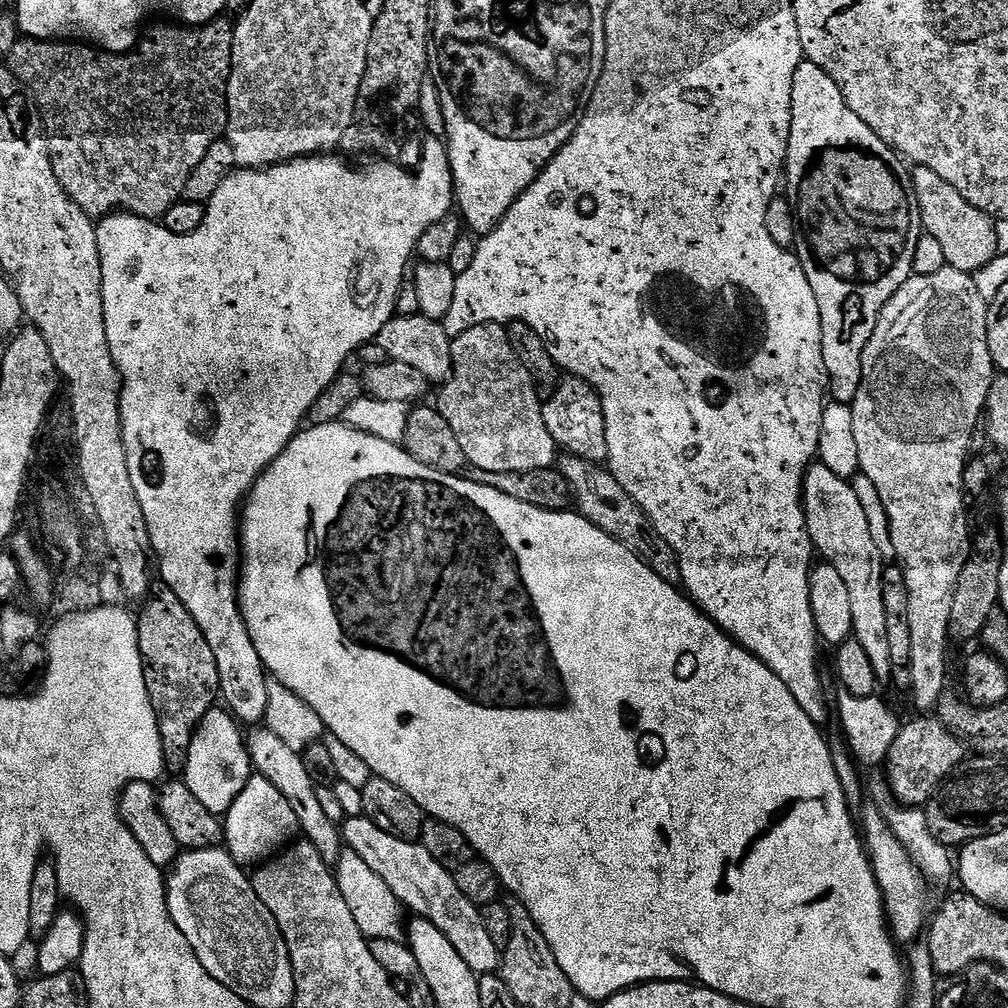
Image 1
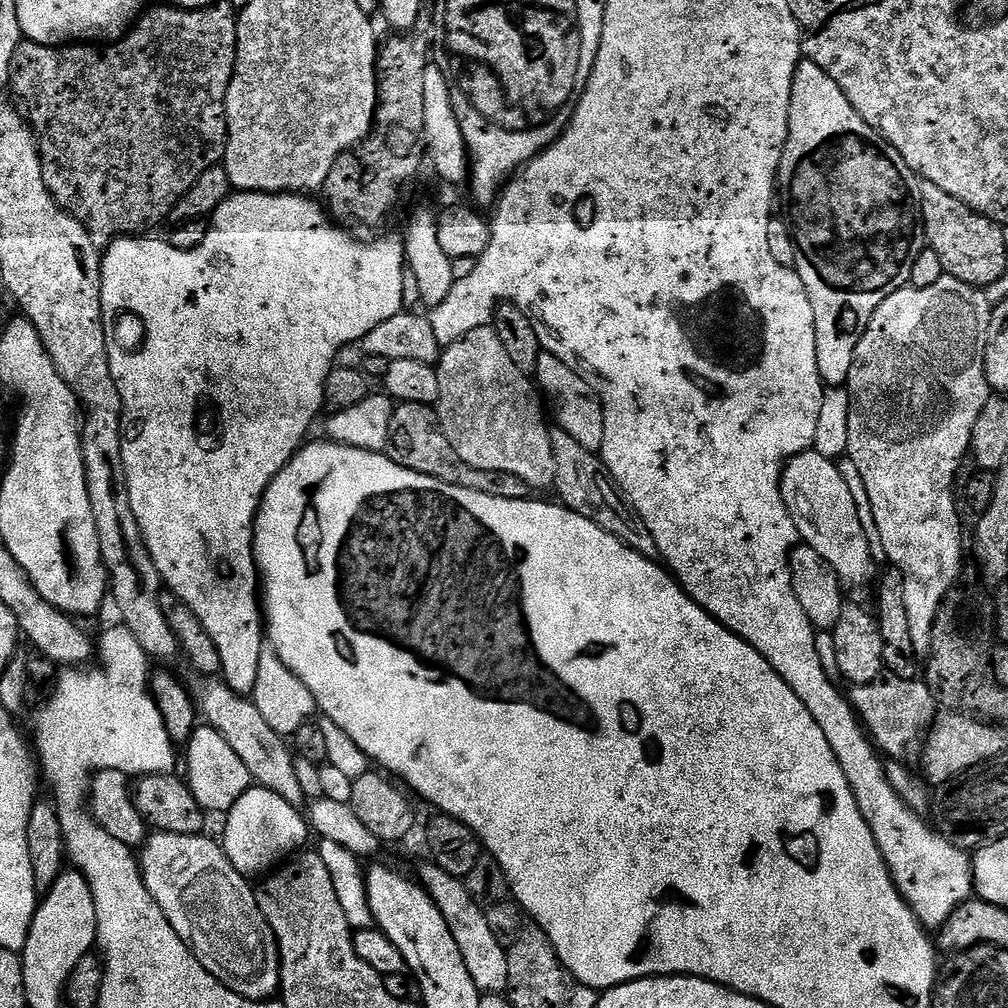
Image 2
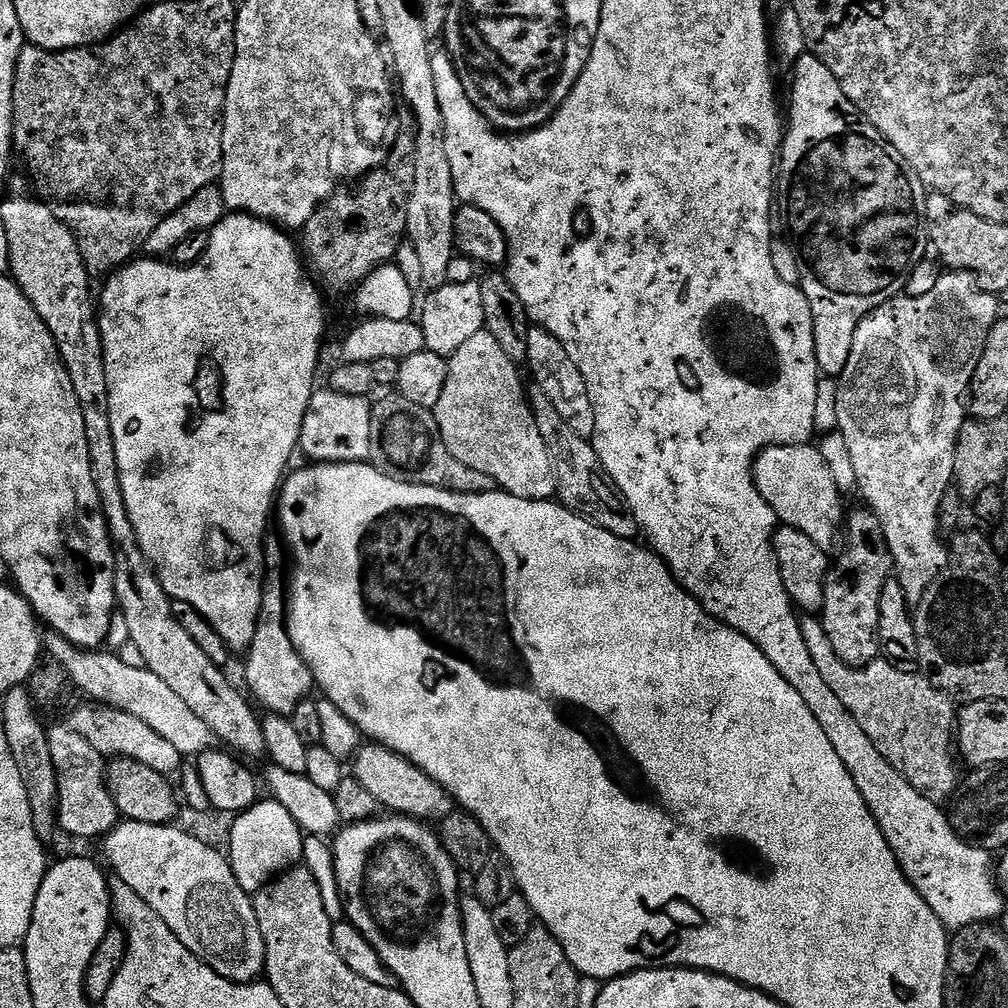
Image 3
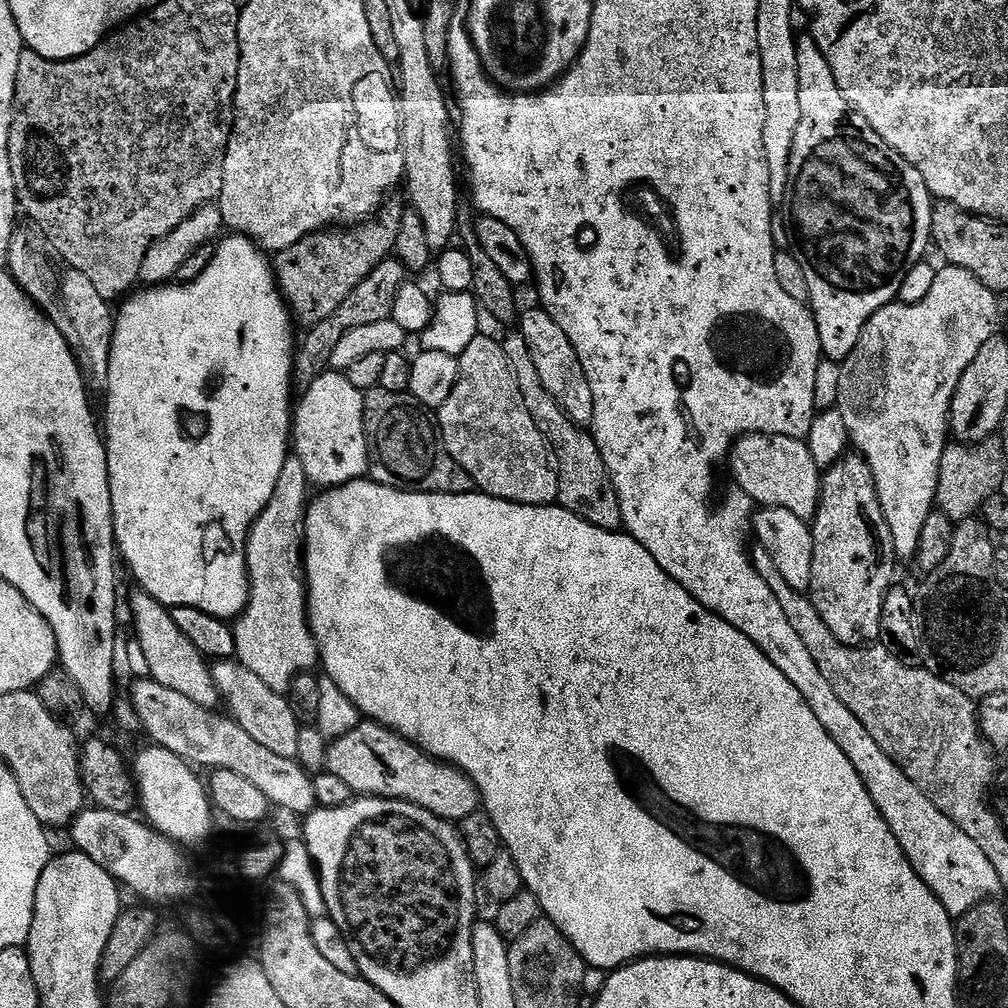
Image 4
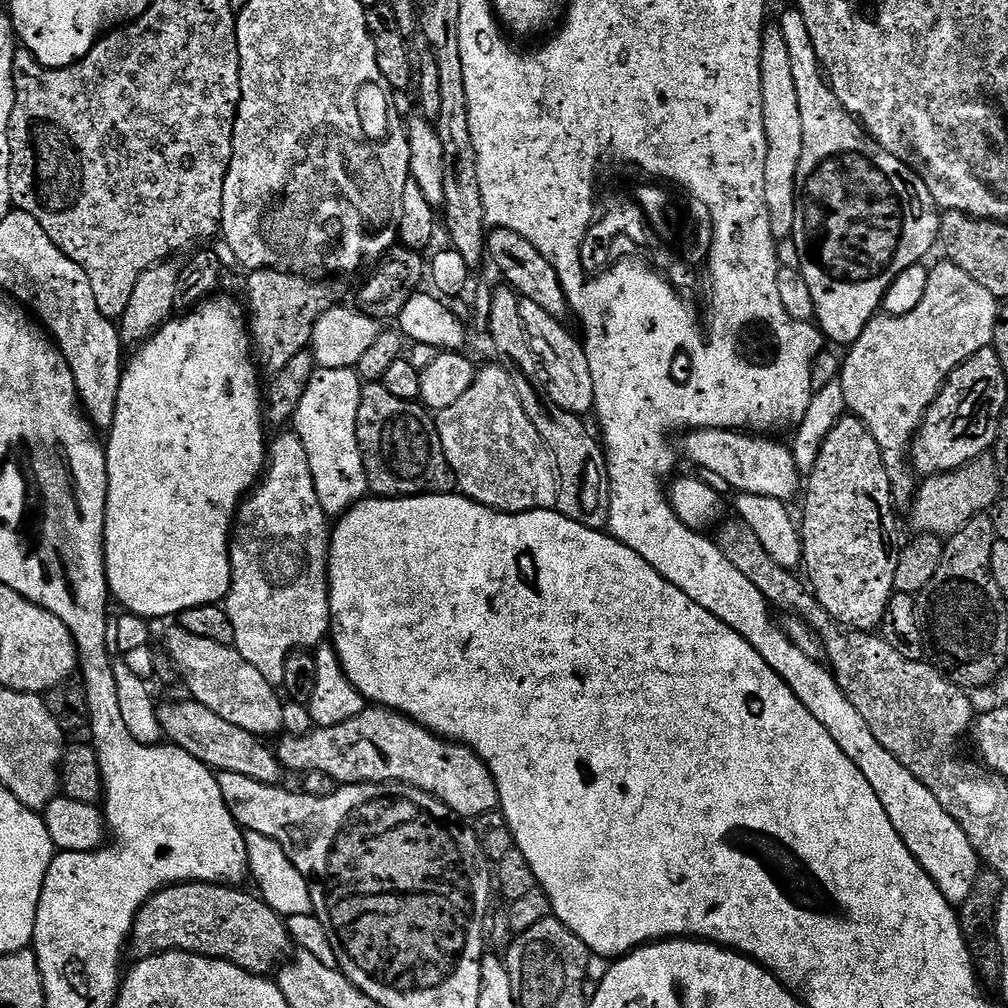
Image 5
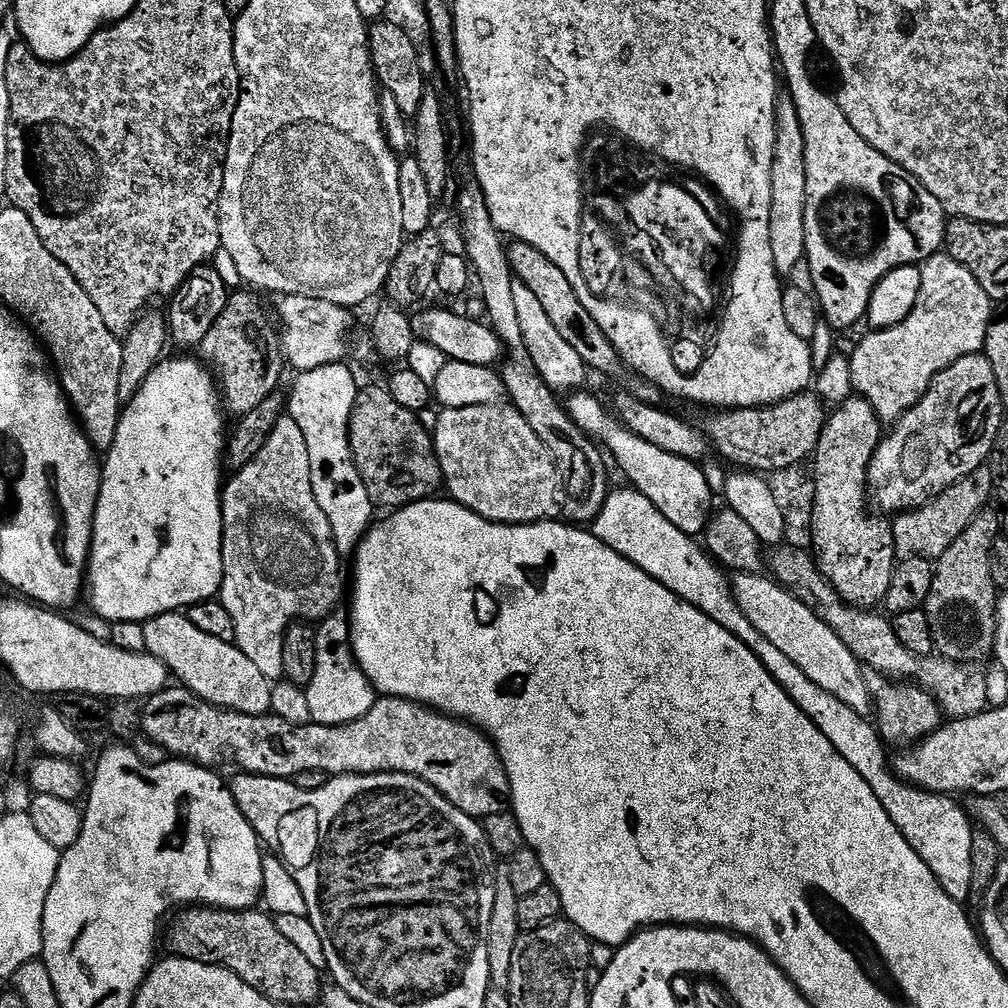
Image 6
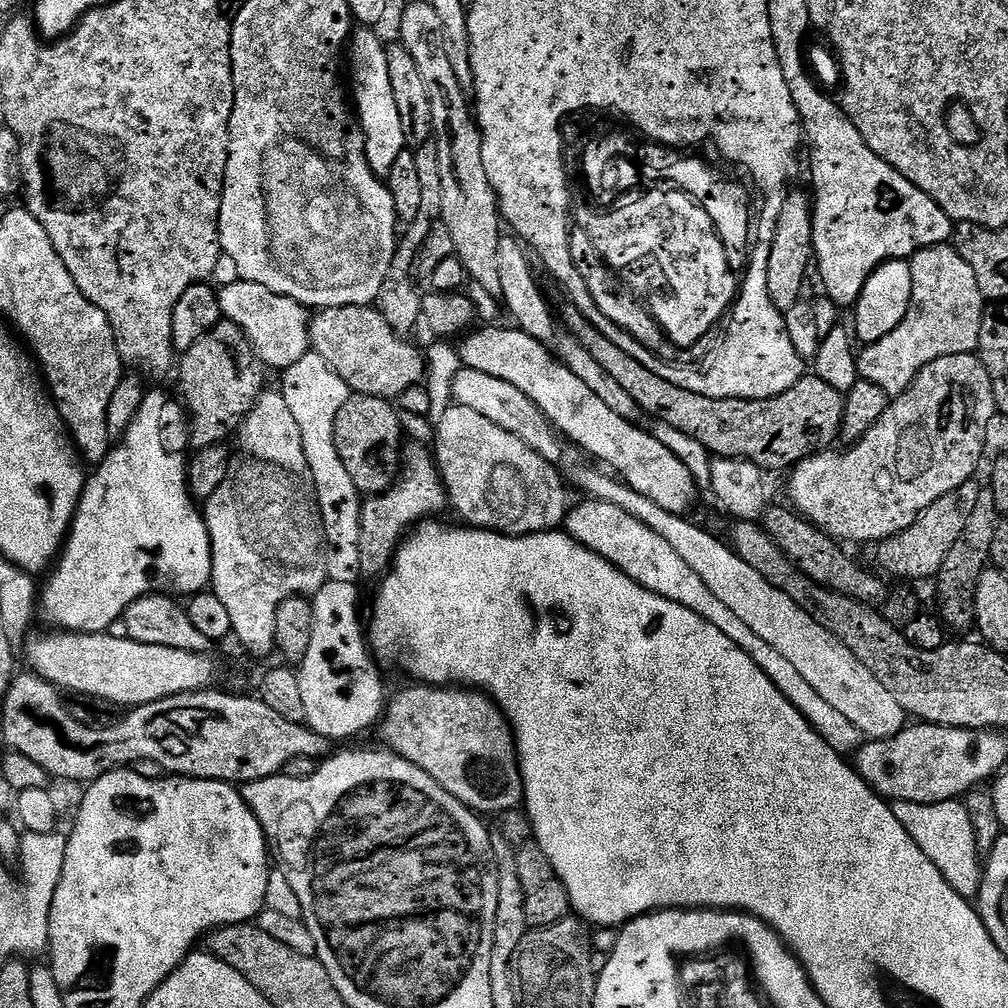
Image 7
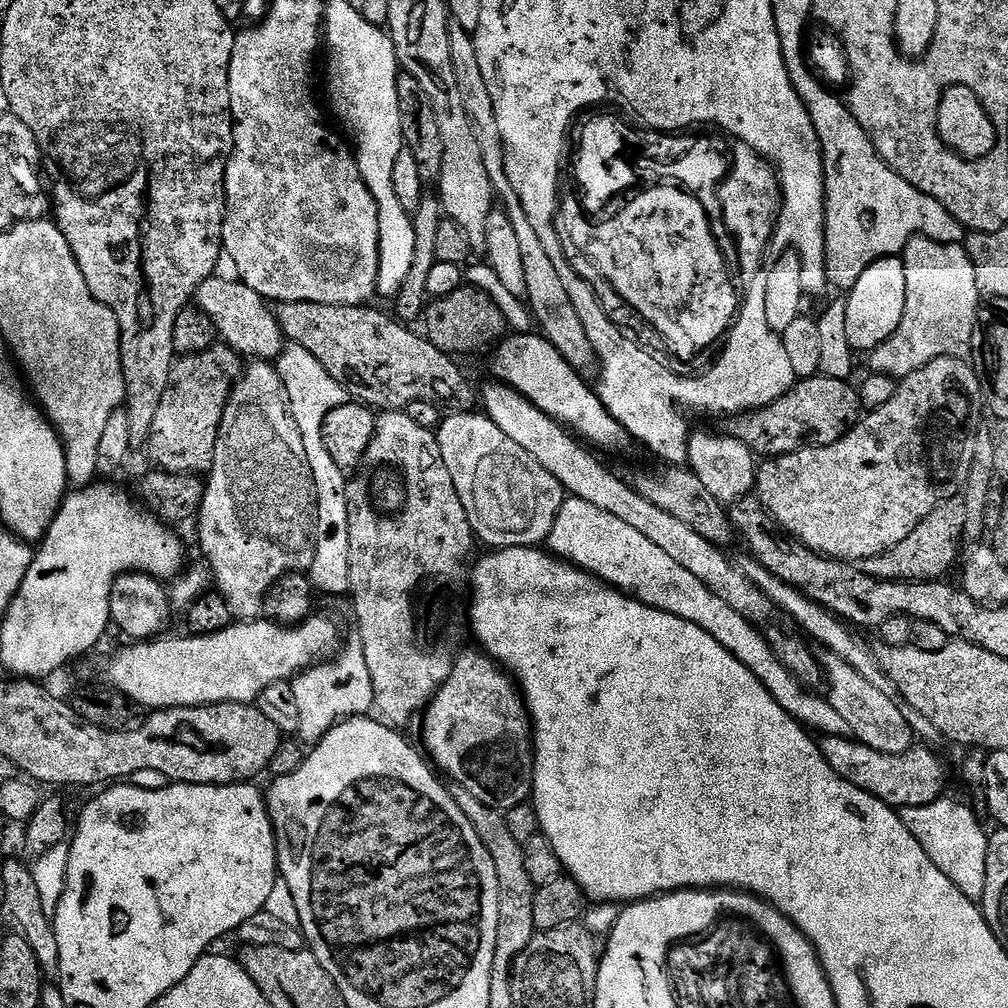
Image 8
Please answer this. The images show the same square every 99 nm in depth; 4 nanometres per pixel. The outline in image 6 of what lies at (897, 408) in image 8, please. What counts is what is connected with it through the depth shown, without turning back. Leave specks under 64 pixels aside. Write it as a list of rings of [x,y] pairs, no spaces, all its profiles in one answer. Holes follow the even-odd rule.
[[[982,354],[958,358],[954,366],[946,366],[942,374],[932,380],[926,394],[911,410],[896,421],[892,432],[883,437],[876,447],[874,458],[868,467],[868,494],[873,505],[881,513],[903,514],[913,508],[929,504],[938,494],[966,478],[974,470],[989,463],[995,446],[995,438],[1005,423],[1006,406],[998,394],[998,378],[994,378],[994,366]]]

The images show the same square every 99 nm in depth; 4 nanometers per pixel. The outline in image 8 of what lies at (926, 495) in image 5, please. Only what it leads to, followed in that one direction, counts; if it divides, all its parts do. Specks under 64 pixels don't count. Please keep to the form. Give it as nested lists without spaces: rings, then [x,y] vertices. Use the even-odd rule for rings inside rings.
[[[963,495],[951,496],[944,500],[906,538],[898,542],[883,556],[875,556],[863,561],[862,567],[867,576],[873,576],[875,580],[902,580],[905,582],[919,582],[922,580],[944,580],[947,572],[952,567],[957,567],[961,559],[960,544],[965,543],[964,531],[966,530],[966,506]]]

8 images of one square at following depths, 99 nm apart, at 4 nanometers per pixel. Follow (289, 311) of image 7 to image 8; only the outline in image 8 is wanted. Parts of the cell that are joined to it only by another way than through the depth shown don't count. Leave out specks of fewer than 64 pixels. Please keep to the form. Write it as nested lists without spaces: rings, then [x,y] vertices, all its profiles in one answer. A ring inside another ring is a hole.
[[[213,275],[209,280],[202,281],[200,285],[196,287],[194,304],[203,315],[212,321],[212,325],[216,328],[219,339],[227,344],[233,352],[237,354],[243,354],[243,352],[245,352],[248,358],[269,362],[275,361],[277,357],[279,357],[282,351],[282,337],[275,315],[273,315],[269,309],[267,312],[267,310],[263,308],[265,305],[262,303],[262,297],[254,290],[247,288],[245,284],[241,284],[239,279],[223,280]]]

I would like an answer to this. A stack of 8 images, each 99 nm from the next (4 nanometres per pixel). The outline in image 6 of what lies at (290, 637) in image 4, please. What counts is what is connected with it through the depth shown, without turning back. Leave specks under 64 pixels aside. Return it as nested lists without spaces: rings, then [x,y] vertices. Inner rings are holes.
[[[284,414],[274,426],[273,433],[262,450],[258,451],[256,457],[245,465],[243,469],[237,471],[232,476],[233,480],[223,485],[220,505],[222,506],[222,586],[220,587],[219,601],[230,610],[230,618],[234,618],[234,634],[236,635],[235,645],[258,666],[261,674],[266,674],[266,678],[276,682],[283,677],[282,670],[282,646],[284,645],[284,635],[291,624],[297,622],[317,622],[324,620],[336,608],[336,603],[340,600],[340,595],[346,592],[346,576],[340,573],[340,563],[342,557],[340,549],[332,540],[330,521],[326,519],[326,514],[322,514],[322,506],[318,506],[318,498],[314,498],[314,486],[310,482],[310,454],[306,450],[306,438],[302,438],[302,430],[298,427],[298,422],[294,422],[291,414]]]

